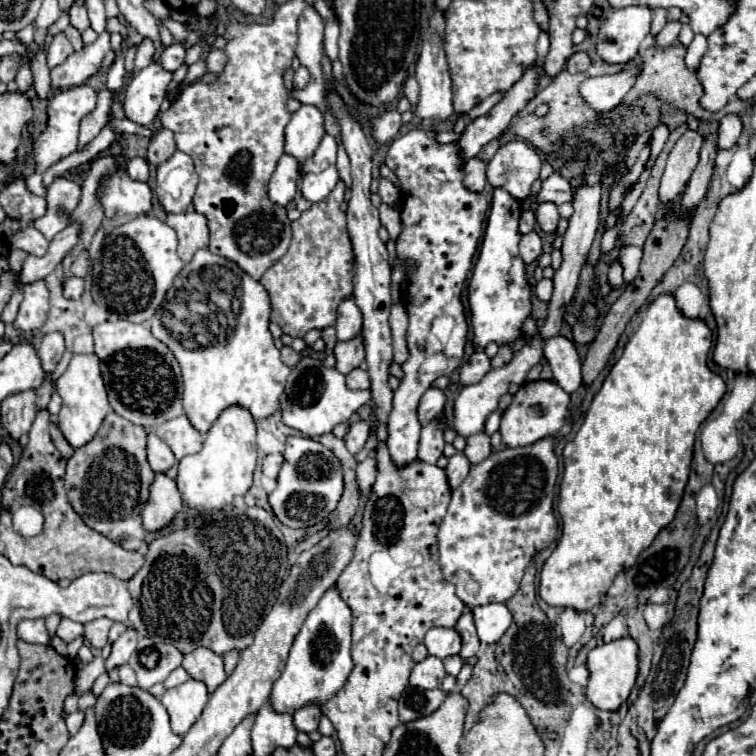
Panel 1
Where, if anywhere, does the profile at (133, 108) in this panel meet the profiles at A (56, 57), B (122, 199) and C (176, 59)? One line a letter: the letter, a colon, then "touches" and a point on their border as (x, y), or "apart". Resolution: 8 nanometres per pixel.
A: apart
B: apart
C: touches (164, 68)

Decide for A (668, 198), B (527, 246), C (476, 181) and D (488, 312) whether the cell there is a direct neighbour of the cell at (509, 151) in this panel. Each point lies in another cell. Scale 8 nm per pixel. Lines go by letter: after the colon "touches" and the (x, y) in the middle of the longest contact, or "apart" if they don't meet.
A: apart
B: apart
C: touches (485, 173)
D: touches (507, 192)

